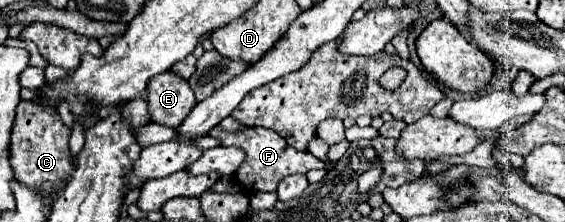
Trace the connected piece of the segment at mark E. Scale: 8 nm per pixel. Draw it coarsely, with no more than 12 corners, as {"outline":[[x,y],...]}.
{"outline":[[162,72],[148,82],[154,124],[178,128],[196,98],[186,80]]}

